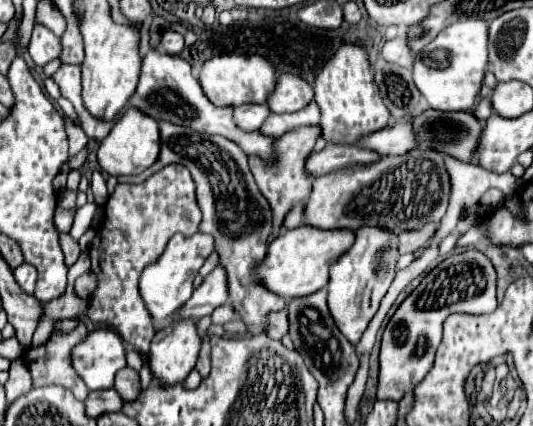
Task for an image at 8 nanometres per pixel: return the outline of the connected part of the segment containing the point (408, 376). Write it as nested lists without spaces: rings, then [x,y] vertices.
[[[463,252],[461,256],[449,256],[439,266],[435,266],[421,284],[401,302],[397,312],[387,322],[381,340],[379,354],[379,380],[377,380],[377,400],[395,400],[411,392],[419,380],[433,366],[435,350],[441,342],[443,320],[453,312],[467,314],[487,314],[497,308],[495,298],[495,268],[481,252]]]

